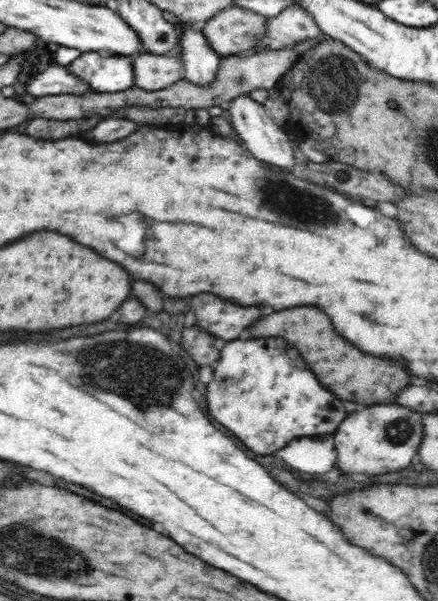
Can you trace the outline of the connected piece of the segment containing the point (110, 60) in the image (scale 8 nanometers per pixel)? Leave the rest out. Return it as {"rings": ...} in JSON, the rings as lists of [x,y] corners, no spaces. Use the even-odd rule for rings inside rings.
{"rings":[[[89,51],[82,53],[67,67],[83,79],[92,92],[120,92],[135,86],[131,55]]]}

